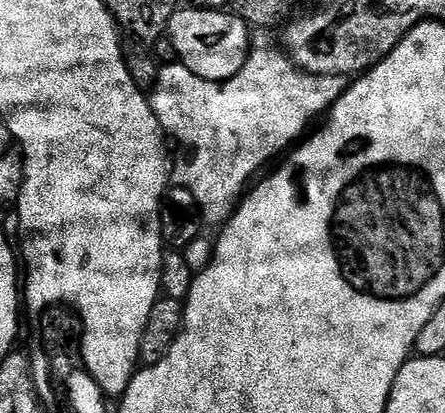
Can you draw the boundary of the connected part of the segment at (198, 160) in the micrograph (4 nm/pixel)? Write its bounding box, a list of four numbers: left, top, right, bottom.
[149,31,349,227]

